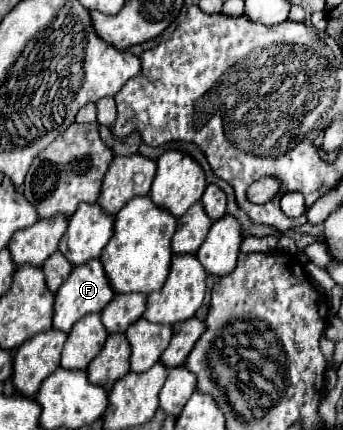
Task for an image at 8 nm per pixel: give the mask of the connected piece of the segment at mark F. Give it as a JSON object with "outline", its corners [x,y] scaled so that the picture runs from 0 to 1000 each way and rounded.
{"outline":[[[271,602],[271,607],[254,607],[242,616],[224,616],[213,621],[201,649],[178,663],[178,672],[160,681],[160,728],[155,728],[155,760],[172,765],[172,770],[190,770],[201,774],[207,760],[236,742],[248,737],[254,728],[289,728],[300,723],[300,714],[329,695],[335,677],[318,658],[318,644],[300,626],[300,612],[289,602]]]}

